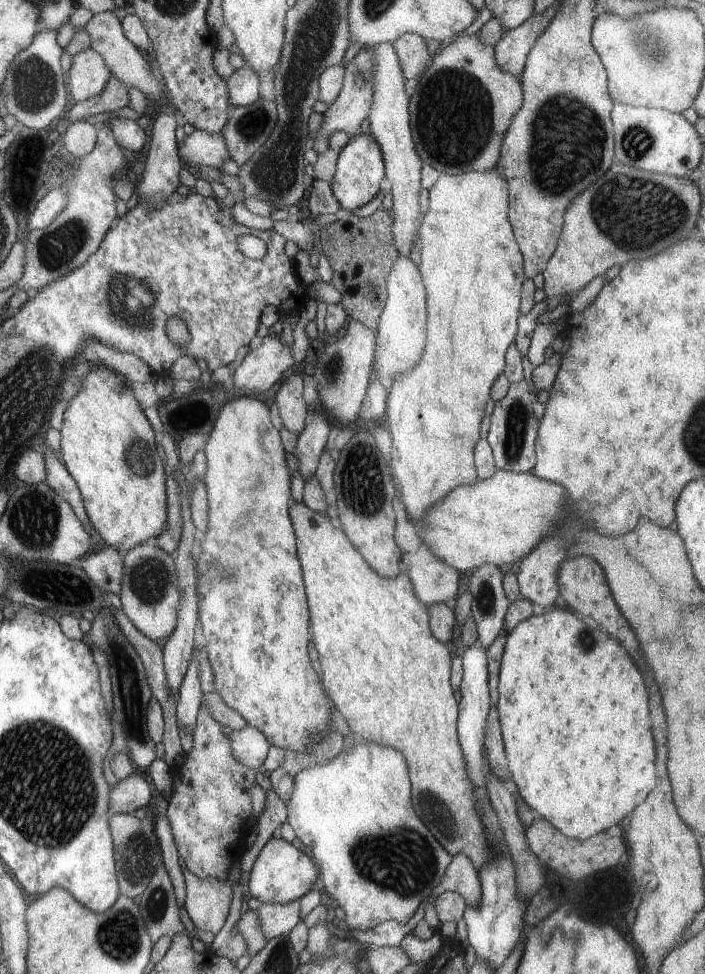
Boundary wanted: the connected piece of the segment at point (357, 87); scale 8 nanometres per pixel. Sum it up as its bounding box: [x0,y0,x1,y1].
[310,46,372,154]

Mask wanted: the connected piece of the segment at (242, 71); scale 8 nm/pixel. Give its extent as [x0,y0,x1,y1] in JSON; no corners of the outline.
[227,65,258,107]

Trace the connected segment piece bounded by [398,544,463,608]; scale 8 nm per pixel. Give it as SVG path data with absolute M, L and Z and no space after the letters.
M423 544L413 553L401 553L398 564L410 581L415 599L426 608L459 594L463 575L436 560Z

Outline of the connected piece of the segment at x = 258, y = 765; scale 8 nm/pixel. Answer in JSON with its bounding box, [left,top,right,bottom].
[226,725,270,770]

